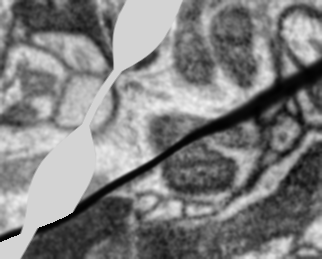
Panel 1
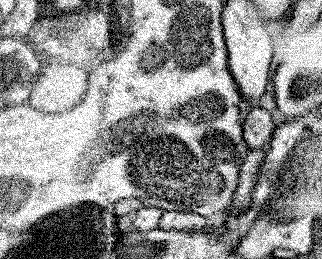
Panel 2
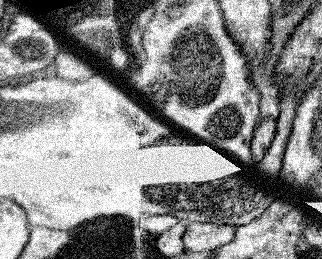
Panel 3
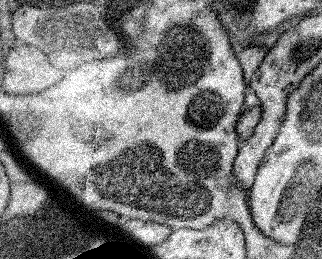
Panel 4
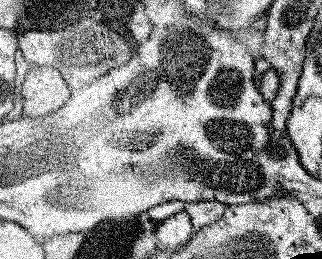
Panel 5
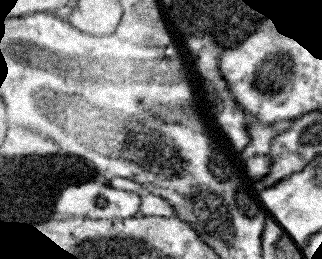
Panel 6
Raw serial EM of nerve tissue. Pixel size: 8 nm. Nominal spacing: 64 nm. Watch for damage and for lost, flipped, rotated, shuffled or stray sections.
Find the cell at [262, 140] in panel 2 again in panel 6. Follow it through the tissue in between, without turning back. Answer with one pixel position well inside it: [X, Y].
[258, 167]

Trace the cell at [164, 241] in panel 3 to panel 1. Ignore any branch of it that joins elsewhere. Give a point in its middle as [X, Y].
[167, 211]

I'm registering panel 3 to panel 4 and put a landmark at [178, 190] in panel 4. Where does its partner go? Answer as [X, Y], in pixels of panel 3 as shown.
[235, 190]

